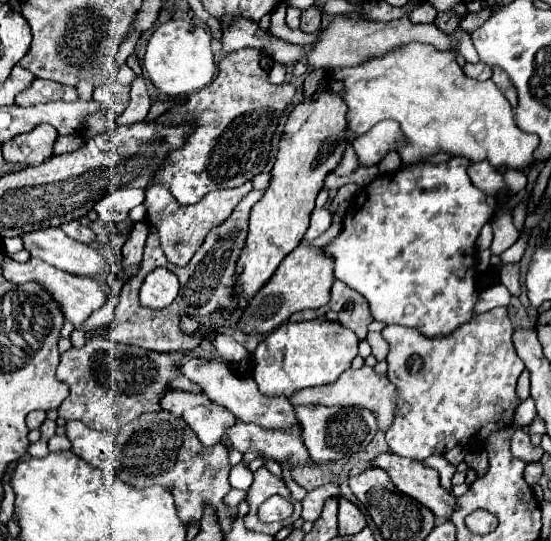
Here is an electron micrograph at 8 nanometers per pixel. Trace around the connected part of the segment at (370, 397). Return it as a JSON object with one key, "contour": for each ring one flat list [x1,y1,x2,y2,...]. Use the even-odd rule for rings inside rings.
{"contour":[[364,365,360,369,346,369,332,385,322,385,322,387,314,387,314,389,300,389,290,397,290,403,294,407,298,405,338,405,338,407,348,407,348,405,356,405,356,407,366,407,370,409,376,419,378,419,378,429,386,431,386,427,392,425,394,419,394,409,396,409,396,391,394,385,388,381,386,375,378,375,374,373,372,367]]}

